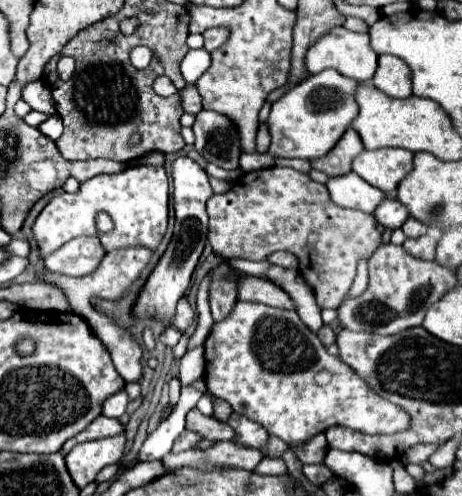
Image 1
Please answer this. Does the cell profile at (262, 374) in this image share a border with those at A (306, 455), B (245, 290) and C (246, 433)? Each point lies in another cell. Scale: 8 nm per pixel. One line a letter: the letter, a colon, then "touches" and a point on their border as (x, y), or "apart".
A: touches (306, 440)
B: touches (266, 304)
C: touches (254, 421)

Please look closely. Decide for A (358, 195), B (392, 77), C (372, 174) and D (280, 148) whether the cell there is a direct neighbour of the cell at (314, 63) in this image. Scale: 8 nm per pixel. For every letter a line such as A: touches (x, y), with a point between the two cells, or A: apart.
A: apart
B: touches (376, 68)
C: apart
D: touches (338, 73)

